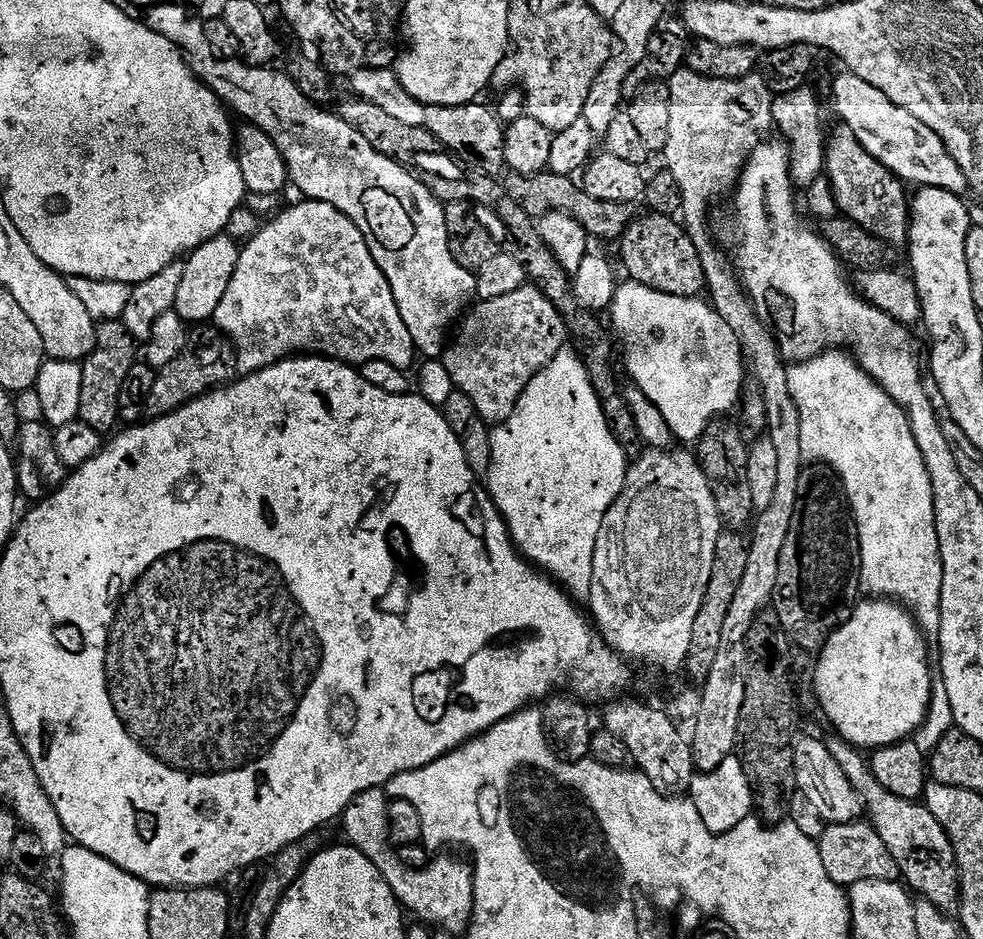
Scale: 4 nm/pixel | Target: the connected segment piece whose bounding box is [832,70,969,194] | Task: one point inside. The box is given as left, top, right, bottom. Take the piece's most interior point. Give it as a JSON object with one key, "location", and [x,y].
{"location":[896,139]}

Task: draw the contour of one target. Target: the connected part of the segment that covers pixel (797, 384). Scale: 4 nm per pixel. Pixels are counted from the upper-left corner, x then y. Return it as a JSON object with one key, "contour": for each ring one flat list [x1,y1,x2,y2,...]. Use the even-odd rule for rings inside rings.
{"contour":[[844,350,824,352,812,360,806,360,789,367,788,381,790,382,790,394,794,398,795,406,798,407,799,412,804,461,808,464,819,464,828,467,835,472,856,520,860,546,861,591,870,598,894,599,904,604,912,612,927,641,932,644,937,643,941,630,941,590,944,575,942,574,941,546,938,542,936,511,933,502,933,483,930,482,929,471,926,470,925,460,922,458,917,440,913,436,913,428,909,424,908,416,871,376,865,374,860,364]]}

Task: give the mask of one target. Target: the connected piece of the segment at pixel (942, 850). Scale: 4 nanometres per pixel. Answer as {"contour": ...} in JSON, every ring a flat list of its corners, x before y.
{"contour":[[839,738,828,740,826,745,854,790,860,795,863,811,878,838,882,838,890,858,896,863,896,872,904,875,903,883,917,897,928,900,934,906,945,910,955,909,960,898,960,875,956,869,956,852,952,849,952,840,946,829,923,803,898,798,887,792,874,778,861,749,854,748]]}

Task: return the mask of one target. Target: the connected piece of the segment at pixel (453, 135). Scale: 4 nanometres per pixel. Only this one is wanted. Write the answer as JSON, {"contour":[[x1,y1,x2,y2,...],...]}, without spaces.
{"contour":[[473,102,458,106,427,105,424,110,424,127,442,146,448,149,457,160,468,168,476,168,488,176,499,177,505,171,504,163,504,129,499,116,491,107]]}

